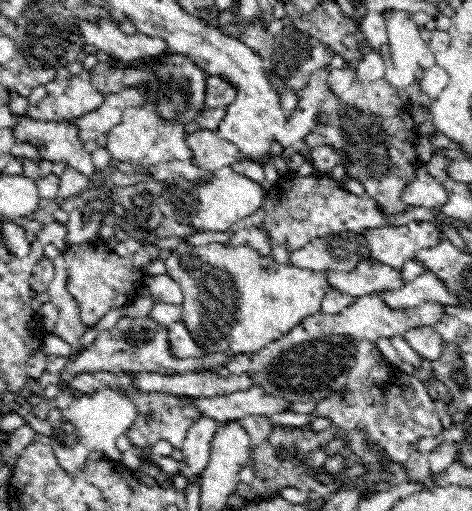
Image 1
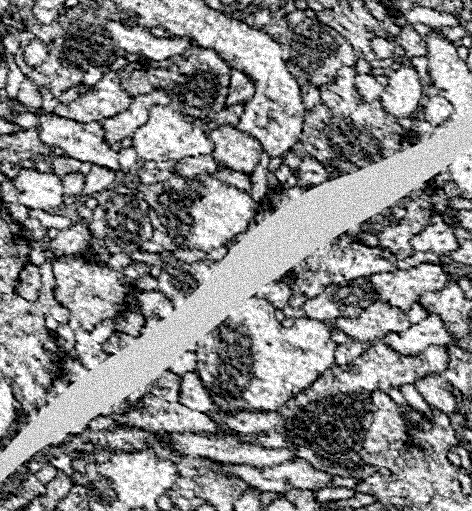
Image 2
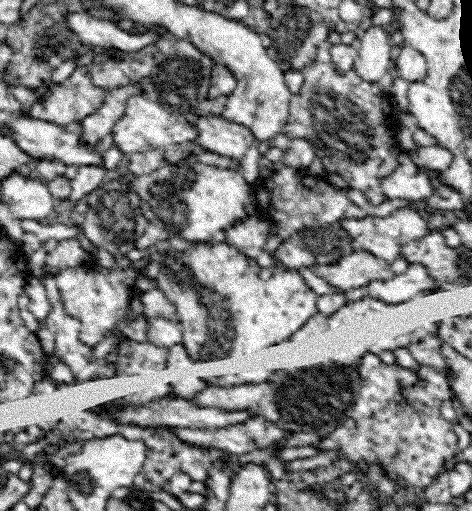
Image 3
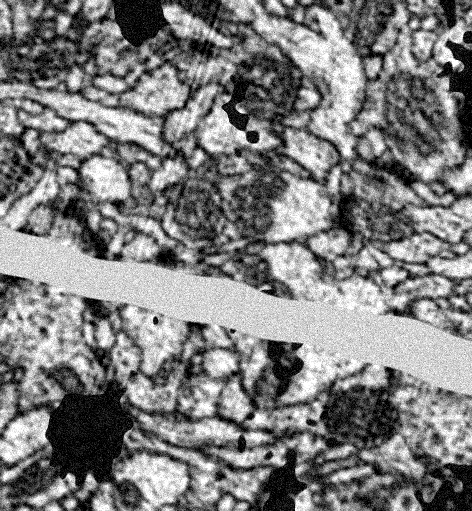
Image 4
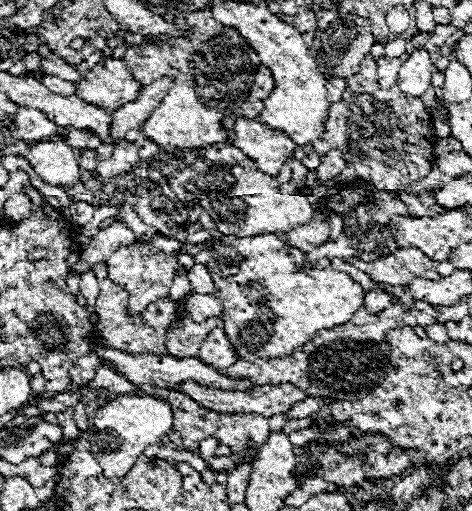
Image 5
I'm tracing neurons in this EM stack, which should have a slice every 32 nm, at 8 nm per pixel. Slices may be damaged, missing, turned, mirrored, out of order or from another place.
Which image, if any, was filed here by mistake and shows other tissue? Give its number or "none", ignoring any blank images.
none

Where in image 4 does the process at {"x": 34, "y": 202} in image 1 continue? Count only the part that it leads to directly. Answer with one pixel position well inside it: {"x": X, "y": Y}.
{"x": 103, "y": 177}

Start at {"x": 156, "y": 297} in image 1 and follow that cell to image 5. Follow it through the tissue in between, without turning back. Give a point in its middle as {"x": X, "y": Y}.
{"x": 201, "y": 281}

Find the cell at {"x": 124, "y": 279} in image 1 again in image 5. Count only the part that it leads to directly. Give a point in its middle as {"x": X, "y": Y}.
{"x": 143, "y": 270}

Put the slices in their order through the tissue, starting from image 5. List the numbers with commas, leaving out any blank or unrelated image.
5, 4, 3, 2, 1

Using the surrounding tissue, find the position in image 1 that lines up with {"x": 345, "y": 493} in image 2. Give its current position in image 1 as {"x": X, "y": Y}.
{"x": 295, "y": 417}

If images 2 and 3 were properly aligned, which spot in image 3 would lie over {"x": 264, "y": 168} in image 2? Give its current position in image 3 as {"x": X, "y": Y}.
{"x": 255, "y": 151}

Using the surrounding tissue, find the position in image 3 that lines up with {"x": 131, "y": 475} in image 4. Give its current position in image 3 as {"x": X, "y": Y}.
{"x": 83, "y": 465}

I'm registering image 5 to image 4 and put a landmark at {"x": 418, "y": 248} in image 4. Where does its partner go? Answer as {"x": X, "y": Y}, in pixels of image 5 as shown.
{"x": 404, "y": 267}

